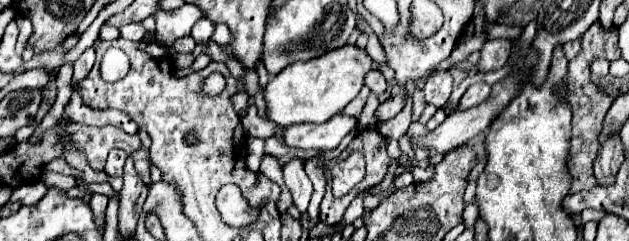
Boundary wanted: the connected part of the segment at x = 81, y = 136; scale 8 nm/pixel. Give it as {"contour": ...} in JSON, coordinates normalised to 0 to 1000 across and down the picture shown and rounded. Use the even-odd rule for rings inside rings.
{"contour":[[[119,506],[119,515],[110,515],[110,523],[103,515],[100,548],[107,548],[113,564],[116,606],[126,614],[135,639],[141,689],[154,714],[164,705],[170,639],[180,614],[192,614],[202,639],[211,639],[215,622],[224,614],[224,581],[221,581],[218,556],[205,564],[183,523],[154,531],[154,523],[135,523],[135,515]]]}

